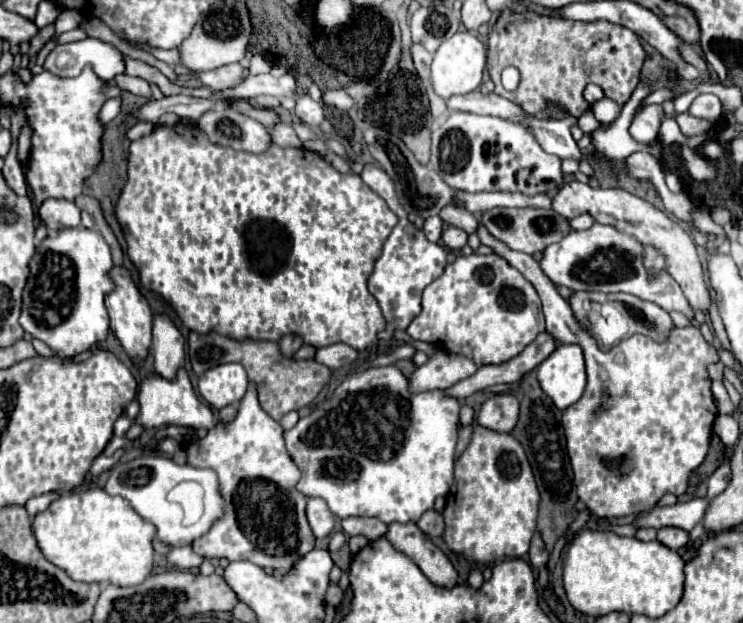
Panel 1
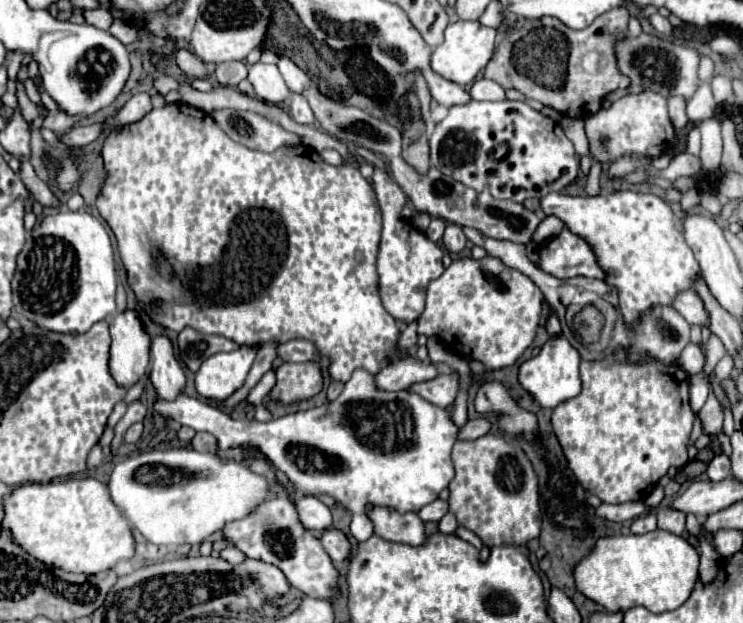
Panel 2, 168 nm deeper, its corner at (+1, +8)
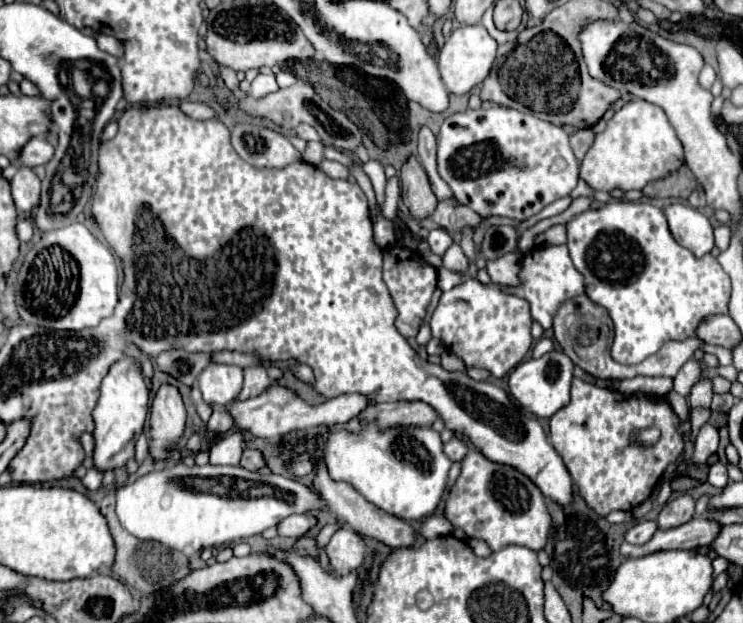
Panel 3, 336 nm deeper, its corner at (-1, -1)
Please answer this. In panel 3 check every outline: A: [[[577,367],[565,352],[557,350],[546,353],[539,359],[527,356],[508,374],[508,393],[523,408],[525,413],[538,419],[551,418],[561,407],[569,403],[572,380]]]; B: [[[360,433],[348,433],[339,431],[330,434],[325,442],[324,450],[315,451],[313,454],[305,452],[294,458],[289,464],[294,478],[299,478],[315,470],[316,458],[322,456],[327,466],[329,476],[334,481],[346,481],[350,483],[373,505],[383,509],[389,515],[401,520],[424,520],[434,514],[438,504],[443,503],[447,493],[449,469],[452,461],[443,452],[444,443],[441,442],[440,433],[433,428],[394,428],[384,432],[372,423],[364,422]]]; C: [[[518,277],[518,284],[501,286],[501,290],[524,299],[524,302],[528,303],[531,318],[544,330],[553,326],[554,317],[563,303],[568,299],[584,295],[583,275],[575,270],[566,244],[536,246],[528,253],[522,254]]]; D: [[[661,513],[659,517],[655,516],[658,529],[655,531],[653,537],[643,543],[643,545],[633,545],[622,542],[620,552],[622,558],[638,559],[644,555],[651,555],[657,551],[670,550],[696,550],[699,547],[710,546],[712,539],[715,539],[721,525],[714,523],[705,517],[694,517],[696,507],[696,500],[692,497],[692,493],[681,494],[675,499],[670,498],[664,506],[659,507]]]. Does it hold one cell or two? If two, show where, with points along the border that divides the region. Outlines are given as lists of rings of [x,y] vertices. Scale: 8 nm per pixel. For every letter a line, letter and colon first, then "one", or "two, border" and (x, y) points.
A: one
B: one
C: one
D: two, border (693, 517), (677, 526), (658, 528)

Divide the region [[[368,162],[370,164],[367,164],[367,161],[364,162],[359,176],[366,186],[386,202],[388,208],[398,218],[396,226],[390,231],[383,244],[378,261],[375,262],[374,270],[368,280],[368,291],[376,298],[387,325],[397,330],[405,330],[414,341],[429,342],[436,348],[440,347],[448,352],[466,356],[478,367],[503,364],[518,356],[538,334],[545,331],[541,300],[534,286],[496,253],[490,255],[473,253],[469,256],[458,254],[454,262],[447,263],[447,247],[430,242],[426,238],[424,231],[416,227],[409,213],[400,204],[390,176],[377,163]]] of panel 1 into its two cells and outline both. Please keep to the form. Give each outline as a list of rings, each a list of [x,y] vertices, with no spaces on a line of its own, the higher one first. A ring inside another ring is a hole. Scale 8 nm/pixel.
[[[364,162],[359,173],[366,186],[369,186],[379,198],[382,198],[388,208],[396,214],[398,222],[384,242],[382,251],[375,262],[372,275],[368,280],[368,291],[376,298],[387,325],[397,330],[407,330],[412,320],[422,311],[423,291],[428,284],[436,280],[447,266],[448,249],[440,243],[430,242],[424,231],[416,227],[409,213],[403,209],[396,194],[392,180],[377,163]]]
[[[493,253],[469,256],[458,254],[456,260],[447,263],[446,269],[436,280],[426,286],[422,296],[422,311],[407,327],[407,334],[414,341],[429,342],[454,354],[461,354],[474,361],[476,366],[503,364],[518,356],[526,346],[545,331],[541,300],[534,286],[510,266],[502,256]]]

